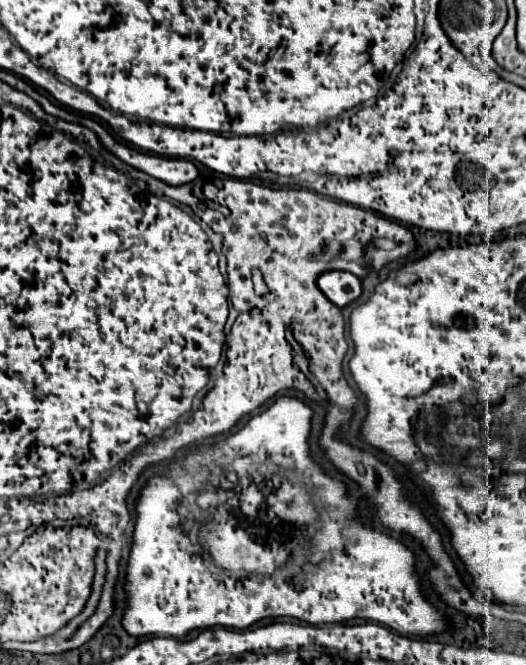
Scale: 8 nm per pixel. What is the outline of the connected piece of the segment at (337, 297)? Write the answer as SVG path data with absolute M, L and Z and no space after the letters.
M328 270L322 272L318 278L318 288L338 306L344 308L352 300L356 300L362 292L360 288L360 278L354 276L352 272L342 272L342 270Z

